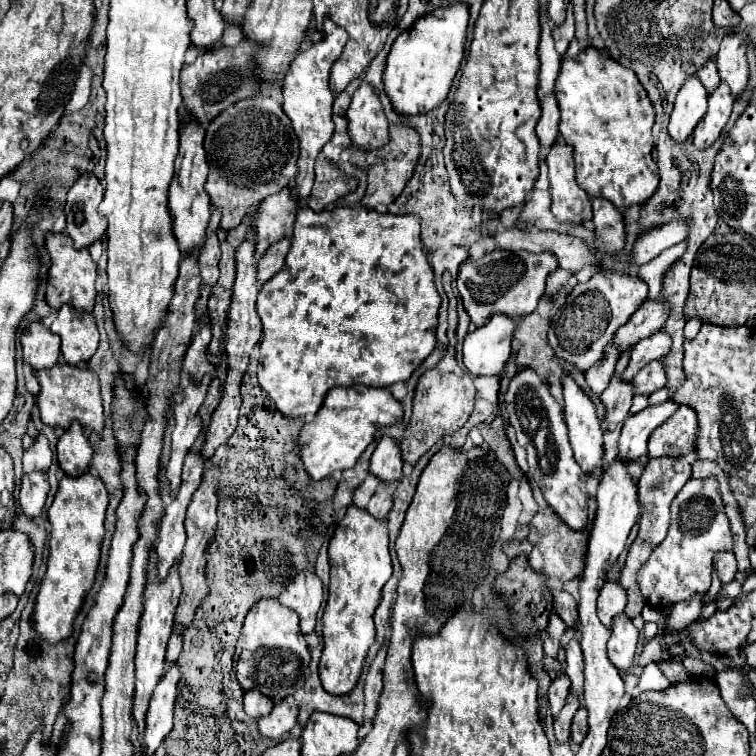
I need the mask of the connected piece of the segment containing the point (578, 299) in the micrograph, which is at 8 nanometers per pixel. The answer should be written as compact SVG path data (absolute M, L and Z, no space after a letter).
M596 273L590 281L578 283L568 295L564 305L550 317L548 345L554 349L554 355L580 371L590 369L604 355L608 341L614 337L616 329L622 327L632 313L646 301L648 287L644 281L632 275L606 275Z

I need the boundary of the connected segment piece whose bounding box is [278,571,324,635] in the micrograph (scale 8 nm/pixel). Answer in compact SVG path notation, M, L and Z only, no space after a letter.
M302 571L294 581L278 595L278 601L300 615L302 633L310 633L316 627L316 613L324 601L324 589L316 573Z

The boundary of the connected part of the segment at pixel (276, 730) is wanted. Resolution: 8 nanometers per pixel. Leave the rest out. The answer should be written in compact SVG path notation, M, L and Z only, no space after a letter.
M286 697L284 701L276 703L272 713L258 719L258 731L264 737L282 737L286 735L298 719L298 705L292 697Z

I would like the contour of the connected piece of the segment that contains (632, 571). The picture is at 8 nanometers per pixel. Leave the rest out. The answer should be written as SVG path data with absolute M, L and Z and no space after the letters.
M658 457L658 459L650 459L646 463L646 467L644 467L644 473L642 473L642 477L638 481L638 493L640 493L638 497L640 497L646 513L642 515L642 519L638 523L640 525L640 533L638 533L636 541L632 543L632 547L628 551L628 559L626 559L626 565L624 565L622 575L620 575L620 585L628 593L628 605L624 609L624 613L628 617L640 615L642 607L646 605L646 603L642 603L642 595L638 595L638 587L636 587L638 567L642 563L646 563L646 559L650 557L650 551L654 551L654 547L658 543L662 543L662 539L666 537L668 525L670 525L670 503L678 495L678 491L686 485L686 481L690 479L690 475L692 475L692 467L690 467L688 459L684 459L684 457L672 457L672 459Z

